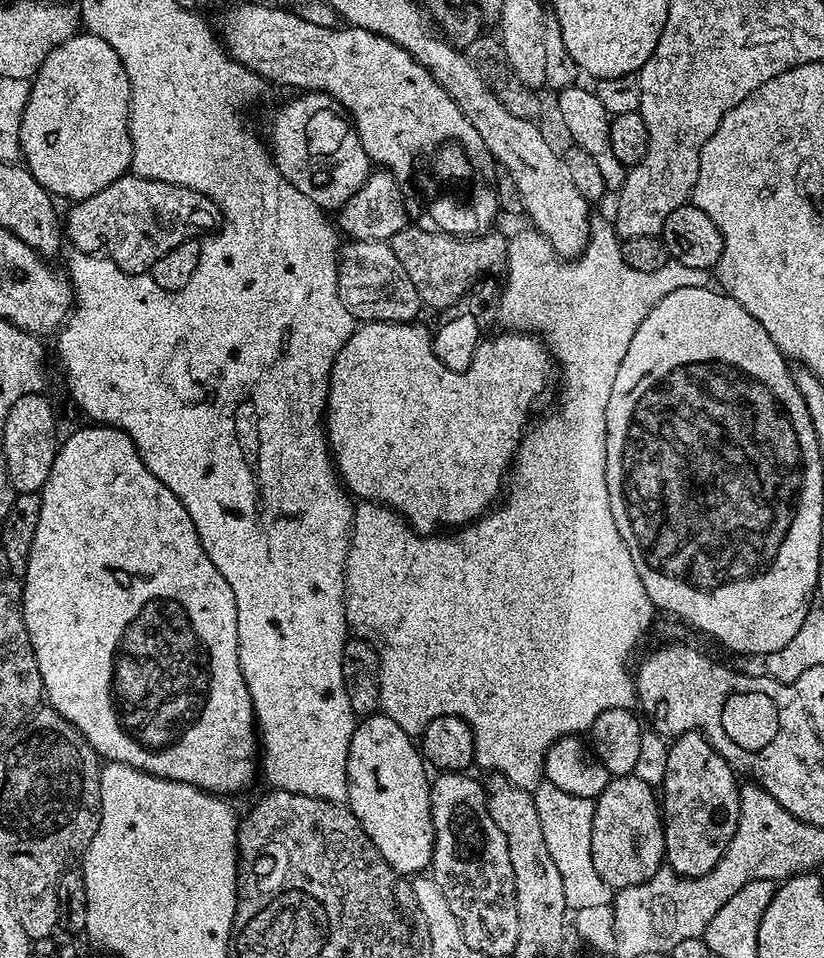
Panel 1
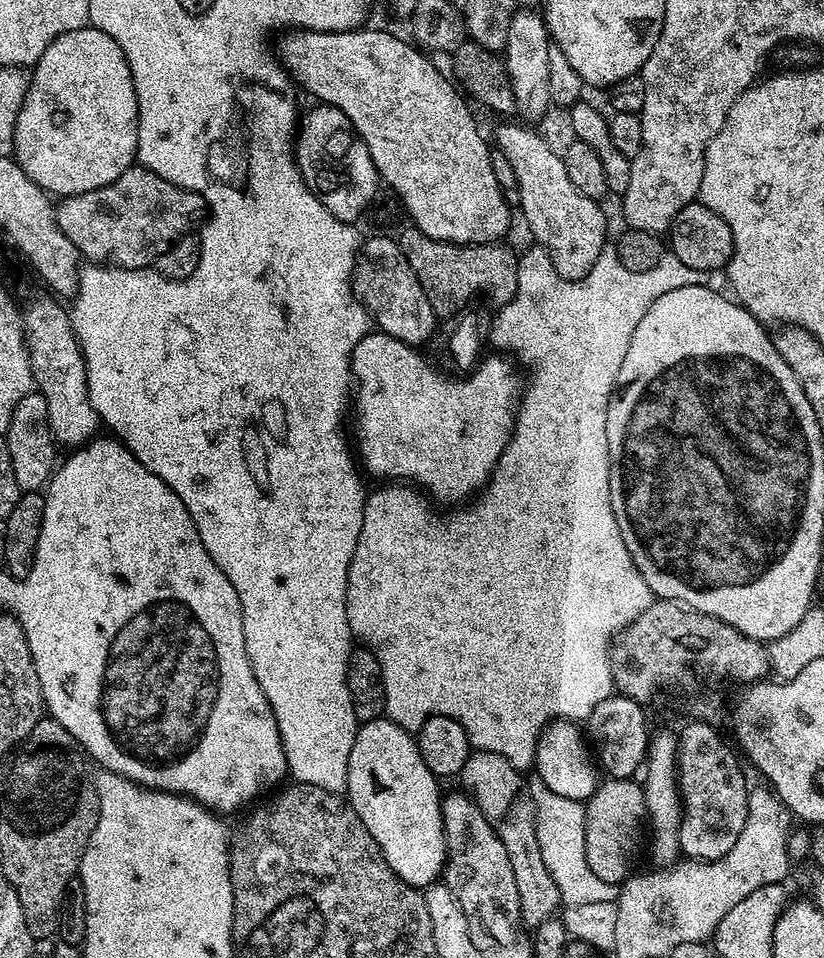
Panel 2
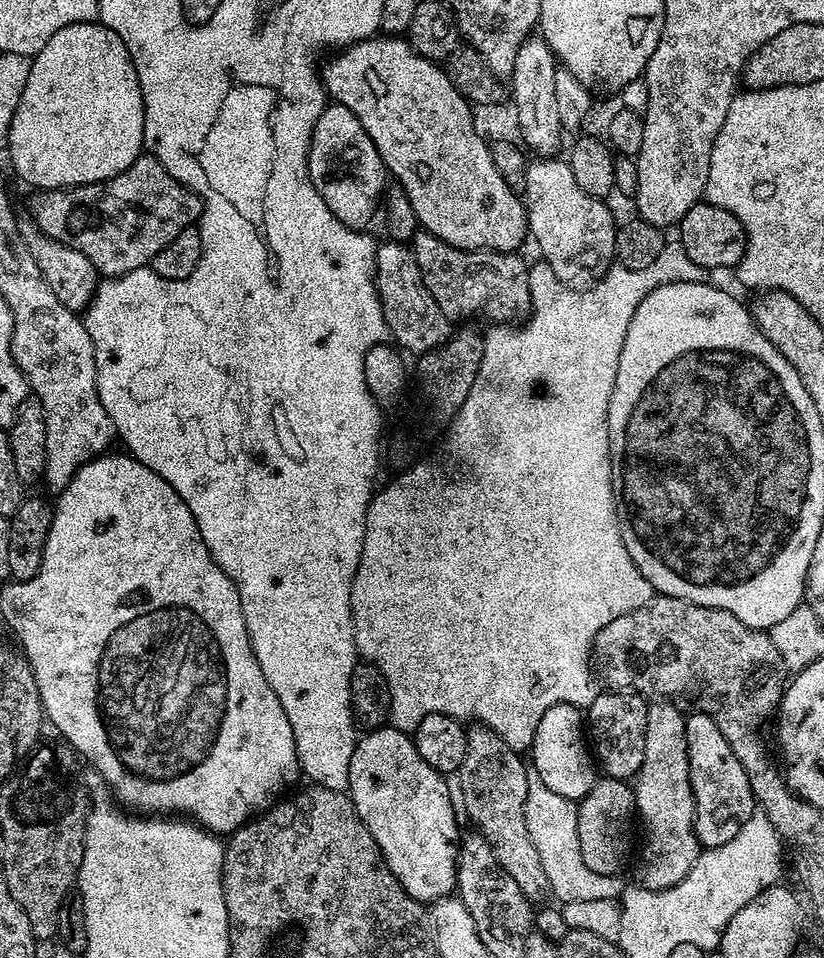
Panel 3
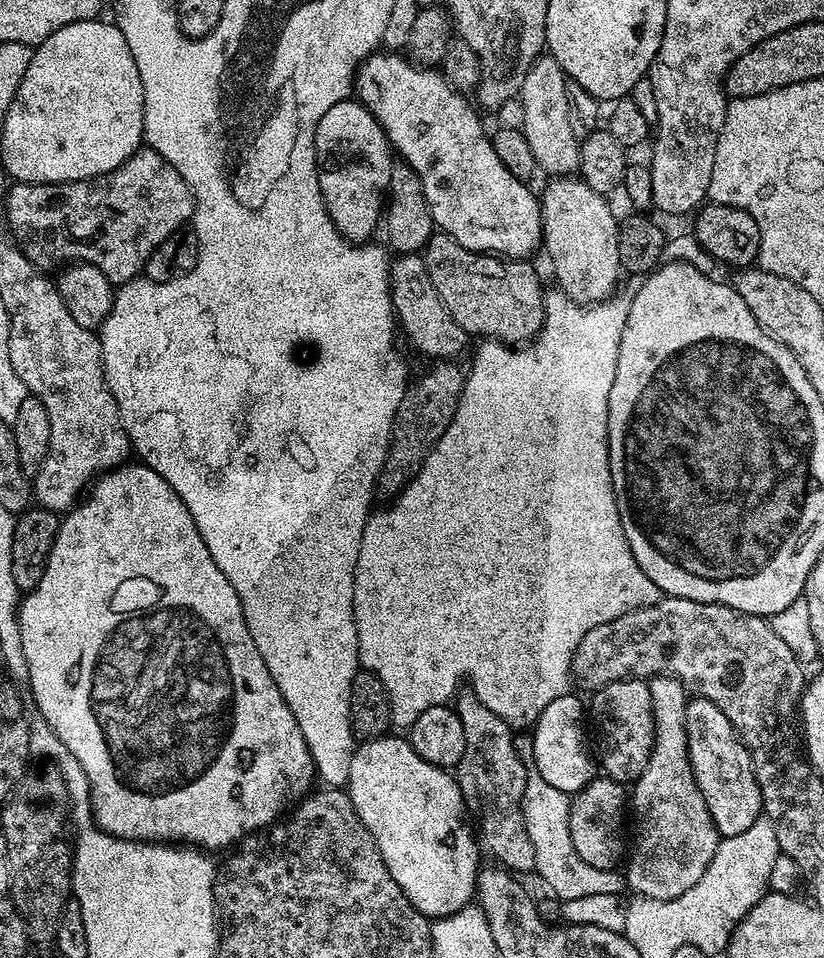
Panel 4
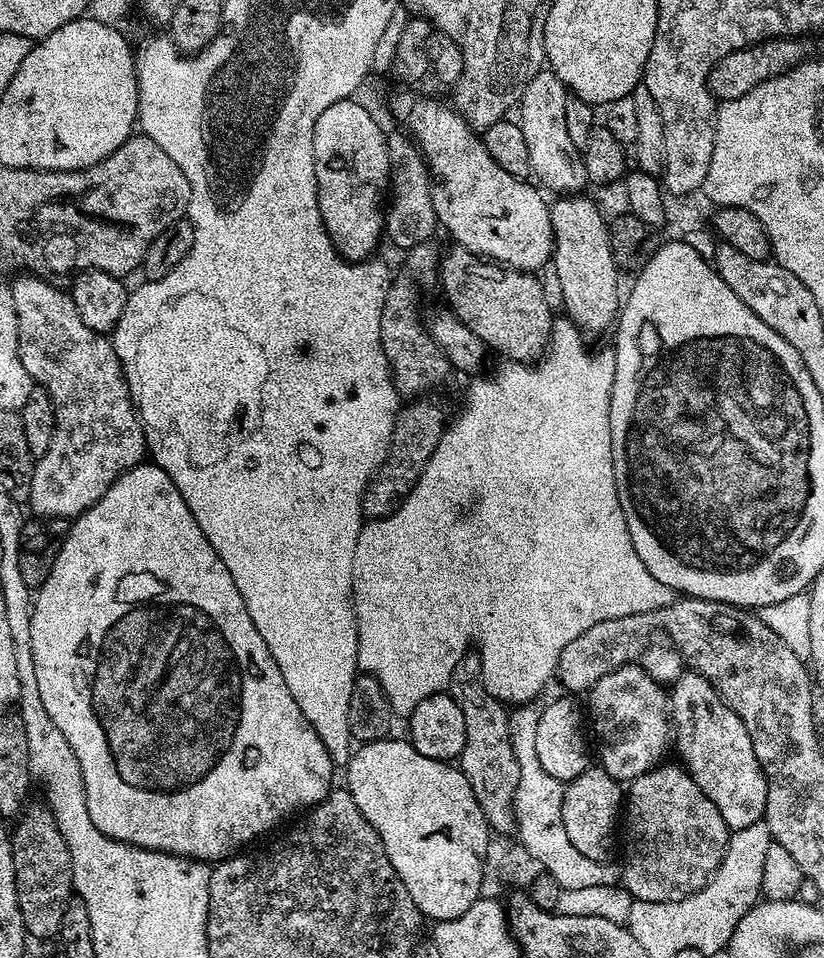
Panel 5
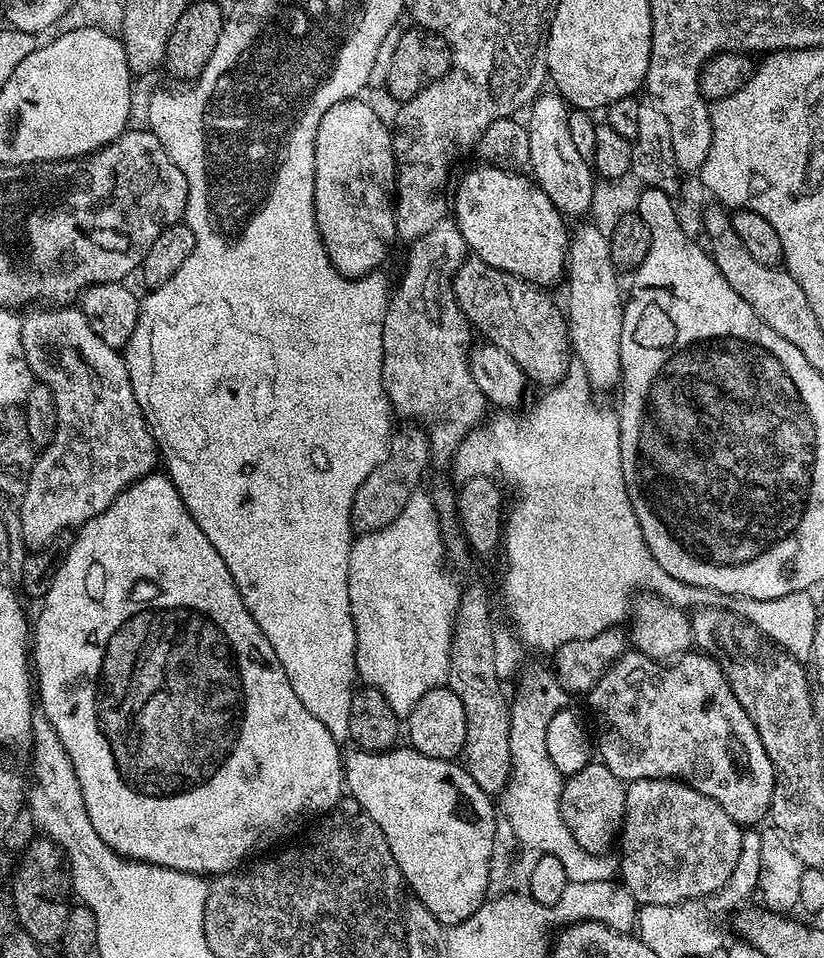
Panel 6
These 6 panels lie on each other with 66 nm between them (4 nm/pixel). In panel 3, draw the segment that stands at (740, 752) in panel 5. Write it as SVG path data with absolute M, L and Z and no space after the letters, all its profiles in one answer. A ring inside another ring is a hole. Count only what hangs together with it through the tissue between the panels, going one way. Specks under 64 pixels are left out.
M604 690L586 709L586 728L595 759L605 777L631 781L643 762L643 734L649 701L639 692ZM693 711L685 722L686 746L689 750L689 780L696 803L695 832L701 845L711 850L730 842L738 830L757 811L756 796L752 793L750 778L742 770L742 762L734 758L730 742L722 738L722 730L712 716Z

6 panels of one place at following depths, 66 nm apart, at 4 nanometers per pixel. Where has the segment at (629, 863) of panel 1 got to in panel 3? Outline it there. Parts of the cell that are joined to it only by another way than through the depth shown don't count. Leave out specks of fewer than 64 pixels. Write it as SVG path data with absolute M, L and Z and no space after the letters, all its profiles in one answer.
M611 778L597 779L596 784L576 805L578 814L578 841L582 850L583 861L600 875L614 875L621 871L620 867L628 860L628 855L633 855L632 822L637 819L636 798L633 785L627 780L613 780Z

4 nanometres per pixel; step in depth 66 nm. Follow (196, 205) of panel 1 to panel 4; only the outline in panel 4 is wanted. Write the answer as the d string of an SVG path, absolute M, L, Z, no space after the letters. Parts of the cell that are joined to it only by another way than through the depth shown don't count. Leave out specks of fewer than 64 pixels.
M141 146L137 148L135 154L122 162L114 171L106 176L95 176L89 180L75 180L74 182L62 182L61 184L28 184L16 182L11 185L13 188L9 190L8 197L4 200L3 215L8 218L8 226L12 229L13 237L22 245L24 252L30 259L39 261L40 255L57 256L60 260L68 260L64 262L83 262L93 264L98 270L102 270L102 274L106 274L106 278L111 280L113 285L119 286L127 284L128 281L137 279L143 273L144 263L150 258L150 254L154 254L154 250L158 246L162 246L162 242L166 242L166 238L170 238L170 234L179 232L192 219L192 213L196 211L196 200L192 196L192 191L187 182L182 178L182 174L178 174L178 170L174 166L170 166L170 162L166 162L166 158L162 158L162 154L158 154L154 149Z

